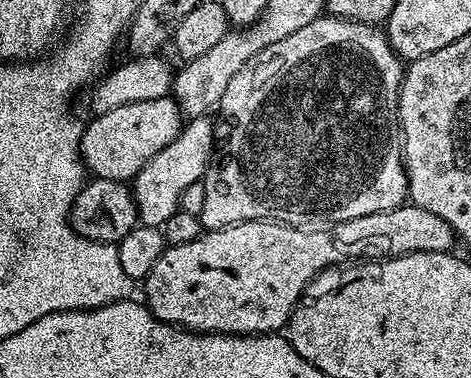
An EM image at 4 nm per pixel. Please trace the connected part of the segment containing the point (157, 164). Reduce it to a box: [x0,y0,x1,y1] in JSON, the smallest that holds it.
[132,120,212,227]

